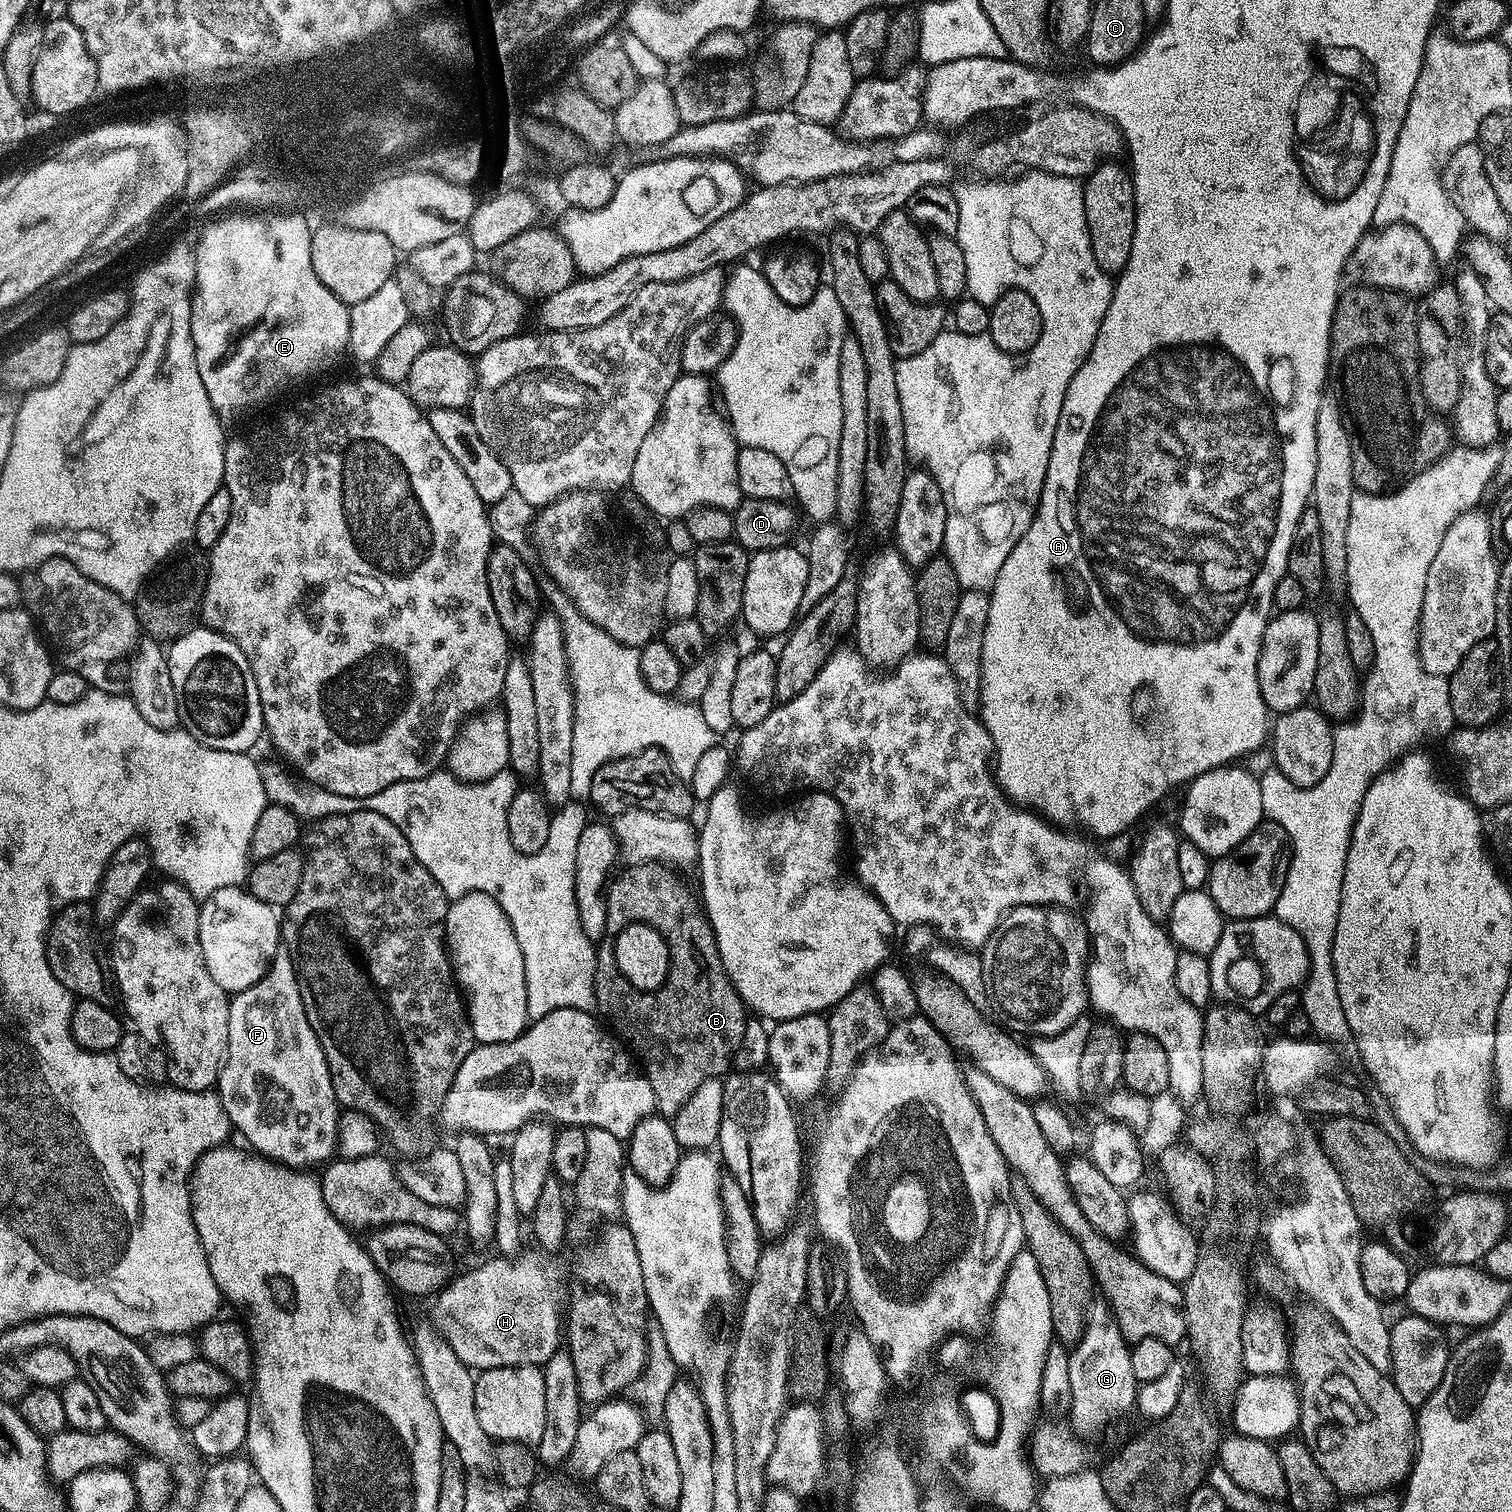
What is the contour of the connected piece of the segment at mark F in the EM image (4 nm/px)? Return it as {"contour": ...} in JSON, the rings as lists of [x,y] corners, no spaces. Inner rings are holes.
{"contour":[[[283,946],[276,951],[262,979],[231,997],[230,1034],[215,1091],[226,1110],[229,1125],[244,1135],[243,1143],[253,1153],[297,1170],[312,1170],[315,1164],[323,1165],[337,1155],[342,1109],[336,1102],[324,1051],[302,1006],[296,967]]]}

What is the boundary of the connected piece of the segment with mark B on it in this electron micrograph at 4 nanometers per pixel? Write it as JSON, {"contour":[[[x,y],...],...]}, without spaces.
{"contour":[[[634,864],[623,870],[625,872],[620,877],[617,875],[606,888],[608,905],[604,936],[615,938],[630,923],[646,923],[658,930],[669,948],[668,980],[654,992],[639,992],[632,988],[630,982],[624,980],[624,976],[616,968],[612,950],[597,951],[595,1011],[607,1021],[610,1028],[612,1023],[611,1031],[638,1057],[639,1067],[650,1082],[650,1090],[654,1090],[656,1112],[665,1118],[673,1118],[704,1082],[708,1079],[721,1079],[733,1067],[732,1059],[744,1040],[746,1005],[722,966],[716,936],[708,925],[707,915],[704,915],[699,905],[695,905],[691,896],[684,892],[676,878],[677,873],[663,864]]]}

